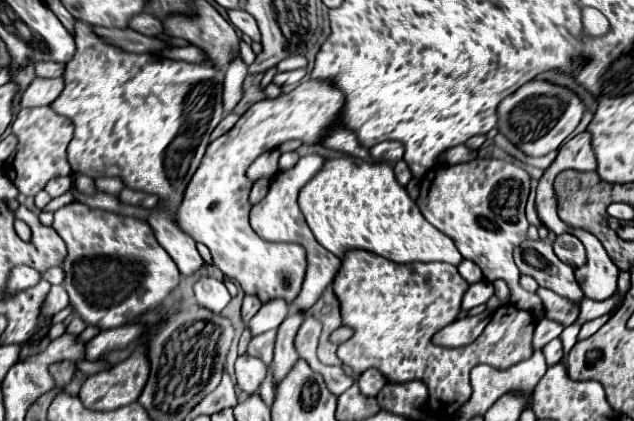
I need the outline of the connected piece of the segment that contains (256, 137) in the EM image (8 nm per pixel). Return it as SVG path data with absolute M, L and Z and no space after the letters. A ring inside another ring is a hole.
M304 80L288 94L252 104L230 132L222 134L208 146L200 168L188 184L178 214L184 232L210 248L214 264L224 276L236 280L246 294L258 296L264 304L276 298L282 298L288 304L294 302L306 276L306 250L300 244L268 242L252 230L249 222L252 204L248 200L252 184L248 184L246 170L262 152L274 150L278 144L292 138L298 138L304 144L324 144L326 148L354 158L376 162L370 156L370 150L362 148L350 130L336 124L342 104L342 92L326 80ZM326 128L332 128L328 138L320 138Z

